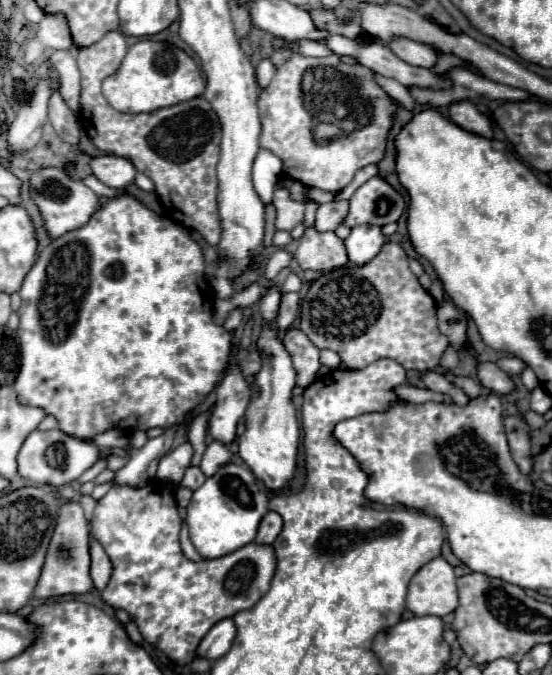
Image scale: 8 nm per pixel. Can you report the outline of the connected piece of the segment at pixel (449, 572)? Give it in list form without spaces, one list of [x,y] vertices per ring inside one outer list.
[[[441,556],[427,562],[409,582],[407,608],[415,616],[445,616],[457,608],[455,572]]]

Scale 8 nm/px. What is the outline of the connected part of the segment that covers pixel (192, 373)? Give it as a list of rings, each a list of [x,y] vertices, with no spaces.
[[[125,192],[113,200],[101,198],[101,206],[103,208],[95,212],[93,218],[85,226],[59,236],[47,248],[41,250],[35,266],[25,276],[25,282],[19,290],[19,296],[23,298],[23,306],[17,312],[21,320],[17,328],[17,336],[21,344],[21,372],[13,388],[23,404],[39,406],[47,414],[53,414],[59,420],[59,428],[77,438],[93,438],[95,434],[107,428],[149,430],[155,426],[171,428],[179,424],[193,408],[205,402],[207,394],[217,386],[229,362],[229,350],[231,350],[231,334],[223,326],[217,326],[211,320],[213,294],[211,294],[209,284],[203,278],[205,264],[203,264],[203,254],[201,254],[199,244],[183,228],[155,214],[153,210],[145,208],[141,202],[137,202]]]

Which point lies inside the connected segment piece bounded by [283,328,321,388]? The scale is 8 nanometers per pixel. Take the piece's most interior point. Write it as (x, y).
(305, 356)

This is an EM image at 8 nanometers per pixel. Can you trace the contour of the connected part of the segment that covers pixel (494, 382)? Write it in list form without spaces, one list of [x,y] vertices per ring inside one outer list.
[[[493,362],[477,364],[477,378],[485,388],[489,388],[497,394],[509,394],[515,388],[513,380],[503,370],[499,370]]]

